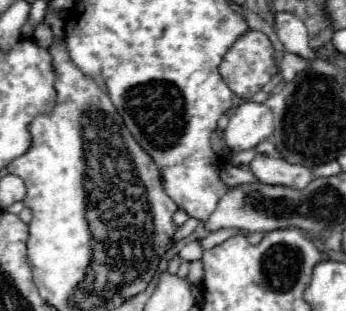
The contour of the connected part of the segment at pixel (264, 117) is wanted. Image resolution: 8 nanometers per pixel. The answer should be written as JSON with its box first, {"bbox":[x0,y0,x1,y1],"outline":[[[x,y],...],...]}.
{"bbox":[223,100,273,152],"outline":[[[247,100],[239,104],[235,116],[231,116],[229,120],[227,130],[223,132],[225,144],[233,152],[249,150],[259,142],[267,140],[273,134],[273,126],[273,112],[269,110],[269,106],[255,100]]]}

